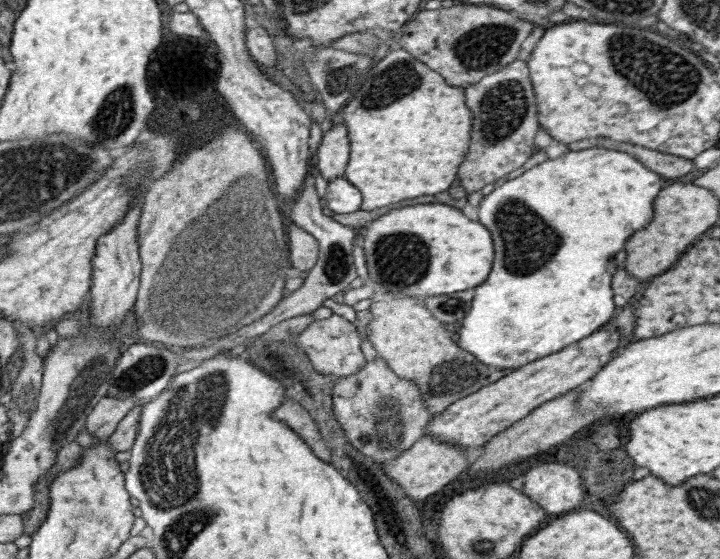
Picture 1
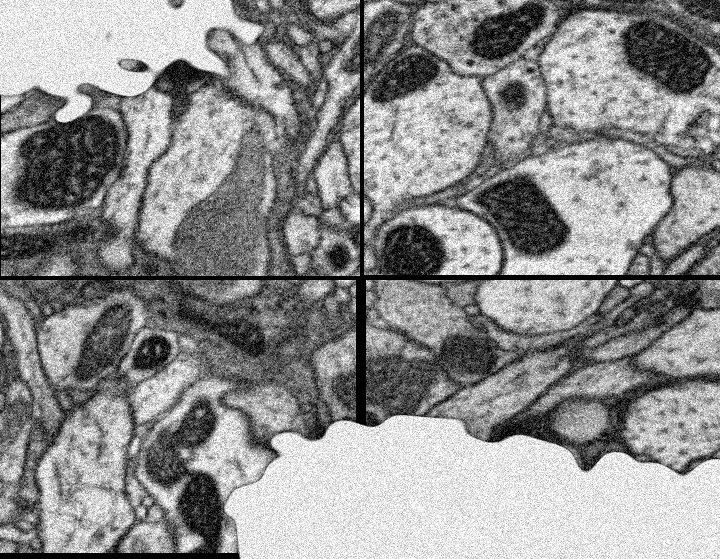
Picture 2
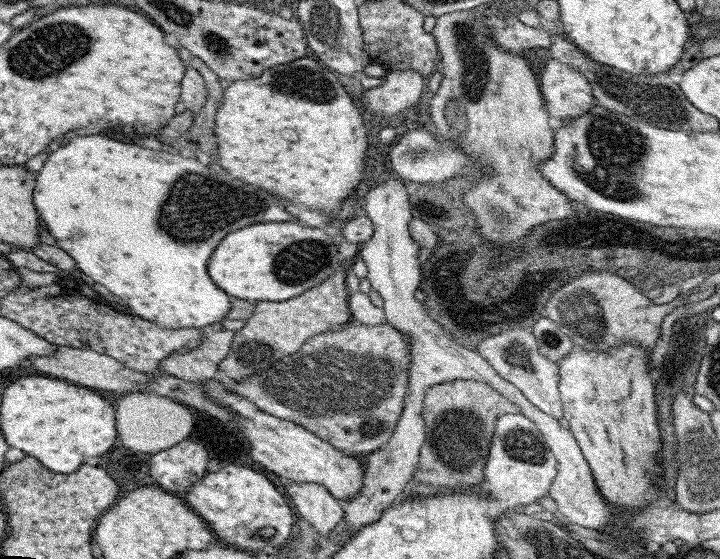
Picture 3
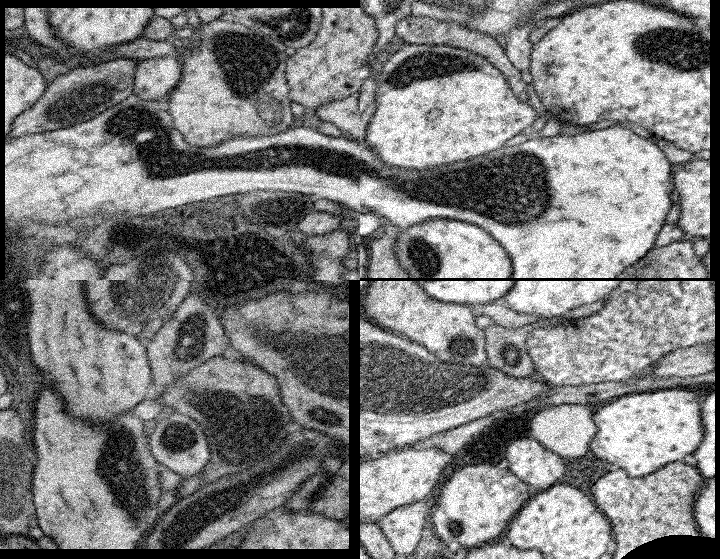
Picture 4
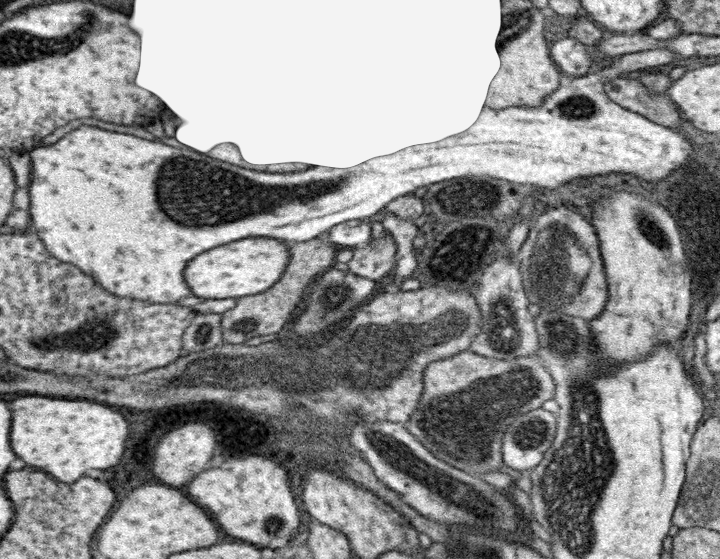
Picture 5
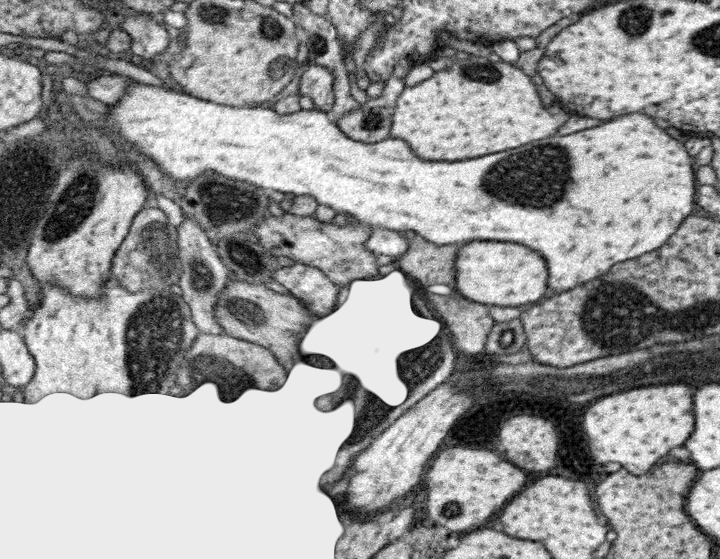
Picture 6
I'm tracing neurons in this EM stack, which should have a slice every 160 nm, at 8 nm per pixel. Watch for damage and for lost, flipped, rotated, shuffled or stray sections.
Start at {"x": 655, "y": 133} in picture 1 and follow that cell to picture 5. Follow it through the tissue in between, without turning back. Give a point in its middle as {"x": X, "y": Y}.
{"x": 49, "y": 67}

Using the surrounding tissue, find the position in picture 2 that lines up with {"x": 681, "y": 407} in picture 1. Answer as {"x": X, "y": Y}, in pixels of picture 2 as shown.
{"x": 686, "y": 393}

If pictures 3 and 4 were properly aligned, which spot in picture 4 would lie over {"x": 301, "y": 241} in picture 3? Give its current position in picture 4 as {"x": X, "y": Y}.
{"x": 409, "y": 232}

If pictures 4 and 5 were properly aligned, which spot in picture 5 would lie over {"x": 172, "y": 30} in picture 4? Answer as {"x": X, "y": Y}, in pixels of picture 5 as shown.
{"x": 554, "y": 22}

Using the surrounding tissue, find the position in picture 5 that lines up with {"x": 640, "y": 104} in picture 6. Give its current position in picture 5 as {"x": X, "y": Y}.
{"x": 73, "y": 109}

